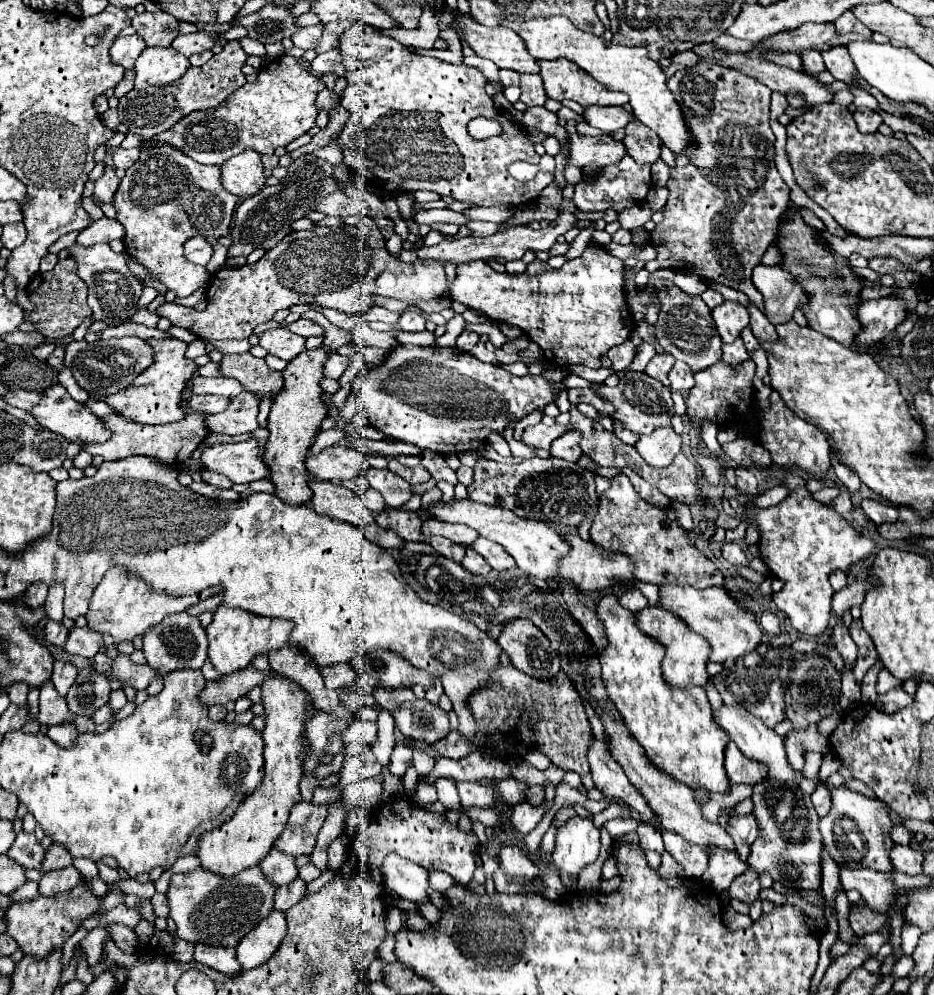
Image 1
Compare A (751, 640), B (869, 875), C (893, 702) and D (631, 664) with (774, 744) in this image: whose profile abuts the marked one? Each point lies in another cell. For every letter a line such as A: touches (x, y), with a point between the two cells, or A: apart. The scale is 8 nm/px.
A: apart
B: apart
C: apart
D: touches (720, 727)

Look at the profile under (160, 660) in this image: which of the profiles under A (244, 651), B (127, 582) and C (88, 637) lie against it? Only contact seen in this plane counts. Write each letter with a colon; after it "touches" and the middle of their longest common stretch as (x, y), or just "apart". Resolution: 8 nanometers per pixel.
A: touches (207, 642)
B: touches (161, 620)
C: apart

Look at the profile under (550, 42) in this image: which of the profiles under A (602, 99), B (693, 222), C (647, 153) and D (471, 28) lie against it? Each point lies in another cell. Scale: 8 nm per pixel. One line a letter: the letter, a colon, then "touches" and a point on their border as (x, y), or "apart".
A: touches (588, 74)
B: touches (682, 117)
C: touches (650, 128)
D: touches (522, 41)

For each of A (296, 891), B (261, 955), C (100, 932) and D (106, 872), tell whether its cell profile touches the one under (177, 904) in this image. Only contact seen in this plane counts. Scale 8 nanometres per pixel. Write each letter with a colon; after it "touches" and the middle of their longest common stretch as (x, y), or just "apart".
A: touches (274, 898)
B: touches (254, 927)
C: apart
D: apart

